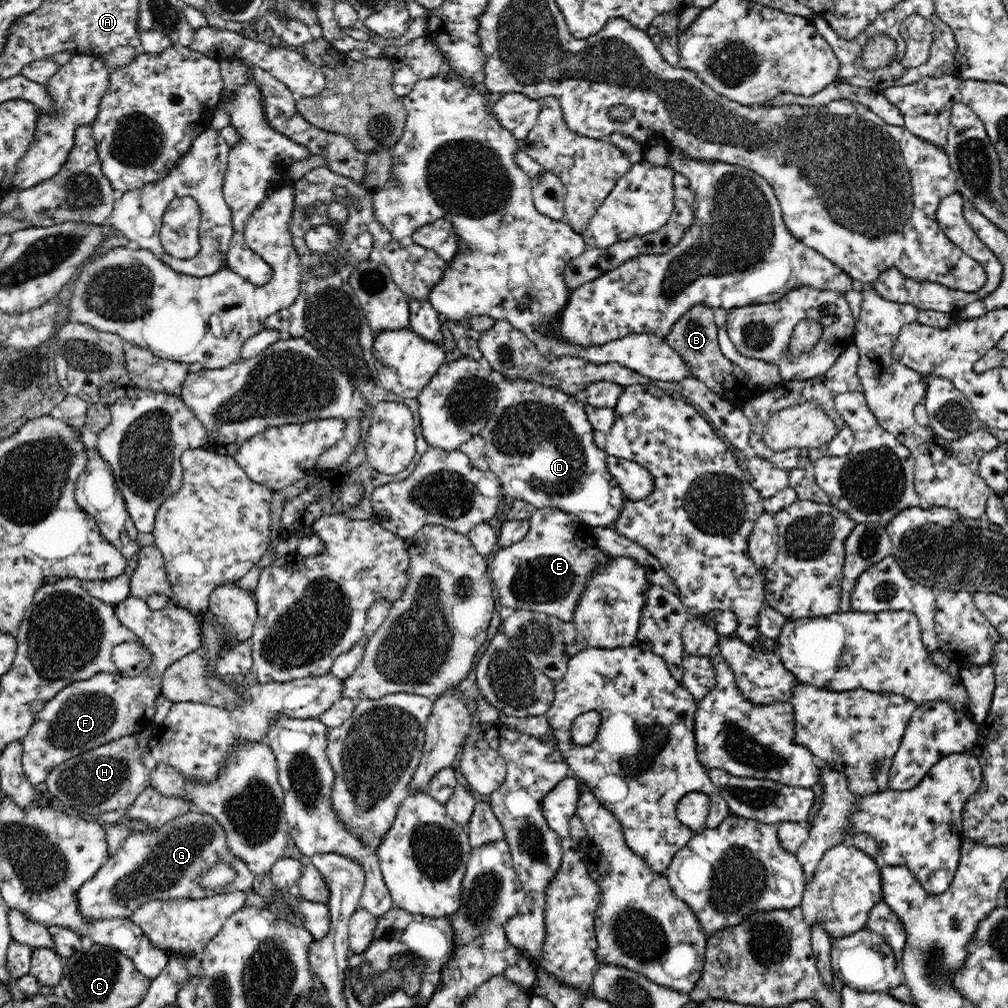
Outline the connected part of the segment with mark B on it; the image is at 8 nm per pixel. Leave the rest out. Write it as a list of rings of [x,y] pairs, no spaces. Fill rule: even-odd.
[[[697,305],[683,314],[665,339],[674,351],[684,359],[692,377],[706,384],[722,399],[741,409],[744,402],[748,402],[748,398],[762,394],[766,392],[766,389],[753,386],[749,376],[722,355],[717,339],[718,330],[713,308]]]

